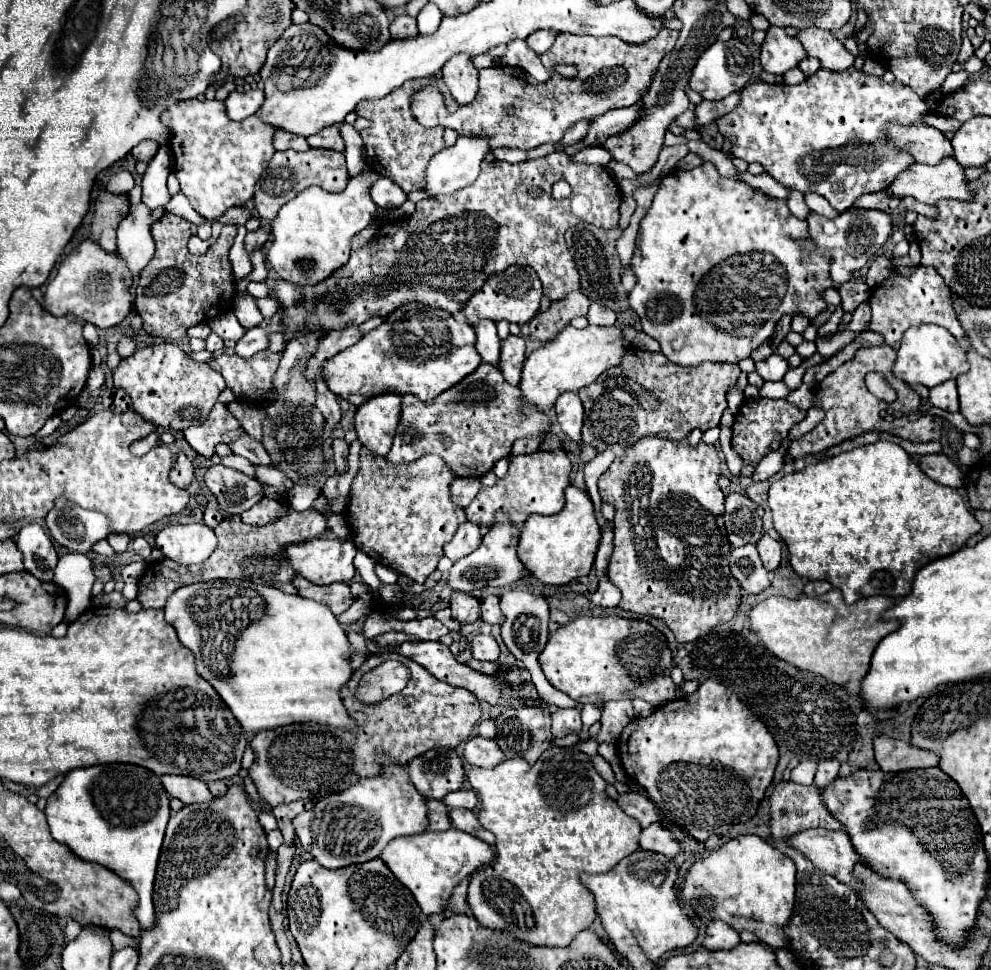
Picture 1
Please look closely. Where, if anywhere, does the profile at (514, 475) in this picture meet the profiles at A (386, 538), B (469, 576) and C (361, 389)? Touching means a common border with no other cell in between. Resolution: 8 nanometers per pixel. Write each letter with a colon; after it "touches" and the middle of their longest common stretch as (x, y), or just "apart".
A: touches (465, 514)
B: touches (513, 524)
C: apart

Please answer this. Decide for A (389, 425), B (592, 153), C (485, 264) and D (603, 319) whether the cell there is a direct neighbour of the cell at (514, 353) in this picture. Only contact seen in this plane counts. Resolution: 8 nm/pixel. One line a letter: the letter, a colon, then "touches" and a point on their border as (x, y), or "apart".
A: apart
B: apart
C: apart
D: apart

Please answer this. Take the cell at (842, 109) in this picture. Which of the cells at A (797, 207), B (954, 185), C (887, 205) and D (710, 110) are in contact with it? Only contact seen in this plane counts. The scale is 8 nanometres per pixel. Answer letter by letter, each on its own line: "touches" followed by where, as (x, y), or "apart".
A: touches (798, 190)
B: touches (896, 176)
C: touches (863, 194)
D: touches (733, 108)

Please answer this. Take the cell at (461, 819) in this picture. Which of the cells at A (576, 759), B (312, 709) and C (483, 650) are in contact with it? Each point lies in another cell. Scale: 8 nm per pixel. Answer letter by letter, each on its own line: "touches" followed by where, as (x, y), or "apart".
A: touches (486, 828)
B: apart
C: apart

